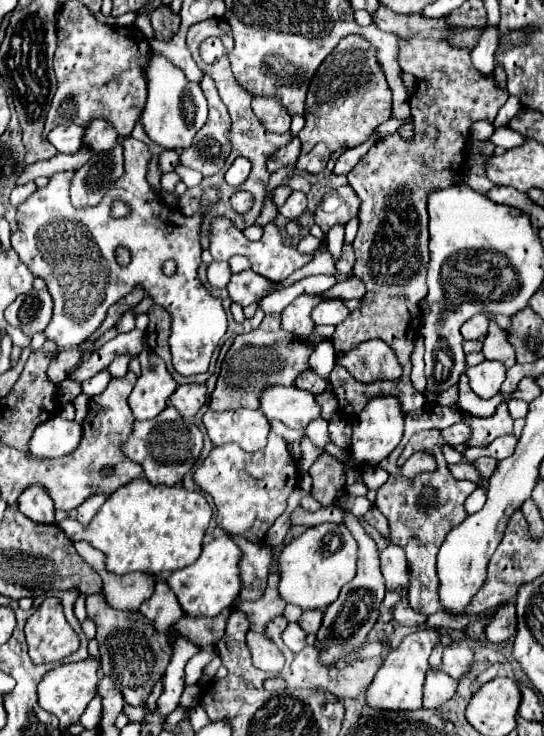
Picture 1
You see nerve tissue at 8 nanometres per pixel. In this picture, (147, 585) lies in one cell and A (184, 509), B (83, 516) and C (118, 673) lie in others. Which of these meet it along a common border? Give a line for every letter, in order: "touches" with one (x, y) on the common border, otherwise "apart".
A: touches (131, 572)
B: apart
C: touches (115, 607)

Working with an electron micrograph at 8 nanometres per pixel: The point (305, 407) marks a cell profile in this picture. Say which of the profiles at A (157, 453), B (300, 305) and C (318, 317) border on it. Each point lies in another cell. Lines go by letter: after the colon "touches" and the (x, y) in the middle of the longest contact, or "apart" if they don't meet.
A: apart
B: apart
C: apart

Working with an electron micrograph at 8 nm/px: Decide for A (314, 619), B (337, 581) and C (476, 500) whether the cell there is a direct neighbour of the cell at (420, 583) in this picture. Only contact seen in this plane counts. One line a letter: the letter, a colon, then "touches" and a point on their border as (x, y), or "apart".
A: apart
B: apart
C: touches (465, 499)

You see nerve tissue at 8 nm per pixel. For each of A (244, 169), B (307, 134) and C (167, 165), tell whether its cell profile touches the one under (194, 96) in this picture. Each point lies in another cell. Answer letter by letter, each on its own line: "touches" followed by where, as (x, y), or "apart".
A: apart
B: apart
C: touches (170, 149)

